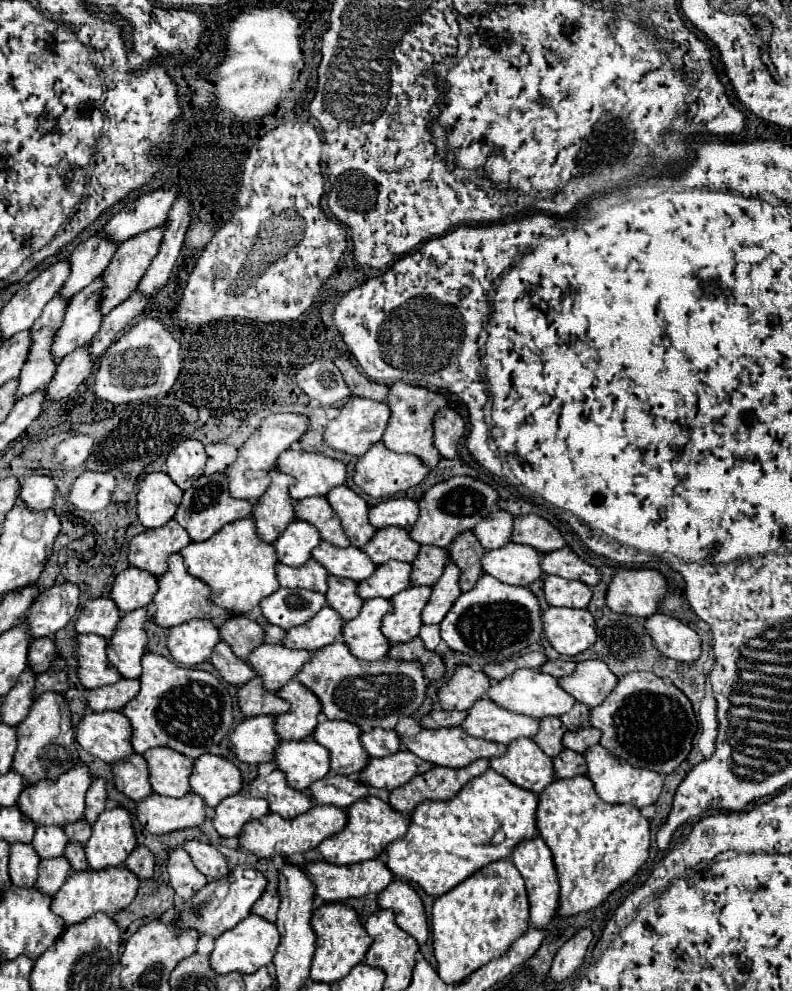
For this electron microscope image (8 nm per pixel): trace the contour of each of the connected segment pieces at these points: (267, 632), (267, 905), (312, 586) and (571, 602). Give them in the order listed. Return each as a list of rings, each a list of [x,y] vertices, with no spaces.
[[[261,624],[263,628],[263,642],[265,644],[279,644],[285,636],[285,630],[279,628],[279,626],[273,626],[273,624]]]
[[[267,884],[263,896],[253,904],[251,912],[269,920],[269,922],[275,922],[275,916],[277,916],[277,910],[279,910],[279,894],[277,894],[277,886],[275,884]]]
[[[307,560],[303,566],[293,568],[285,564],[277,564],[277,580],[281,588],[307,588],[313,592],[327,592],[327,570],[321,564],[313,564]]]
[[[545,576],[543,594],[549,606],[573,606],[587,608],[591,600],[591,588],[587,584],[565,580],[559,576]]]

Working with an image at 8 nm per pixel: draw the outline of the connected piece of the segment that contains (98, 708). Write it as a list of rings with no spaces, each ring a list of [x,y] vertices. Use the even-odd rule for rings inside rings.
[[[121,678],[119,682],[111,684],[111,686],[89,690],[87,704],[95,712],[121,710],[133,696],[137,696],[137,690],[139,690],[139,680]]]

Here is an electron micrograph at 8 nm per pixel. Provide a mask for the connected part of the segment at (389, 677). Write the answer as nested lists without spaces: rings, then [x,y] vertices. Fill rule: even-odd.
[[[333,642],[311,654],[311,660],[295,678],[319,698],[321,712],[329,720],[347,720],[363,732],[373,730],[373,726],[393,730],[401,716],[411,716],[421,706],[429,684],[423,678],[421,664],[389,658],[363,662],[349,654],[345,642]]]

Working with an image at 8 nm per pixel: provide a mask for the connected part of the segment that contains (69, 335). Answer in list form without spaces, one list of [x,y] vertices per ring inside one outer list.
[[[95,280],[85,290],[77,292],[65,308],[63,324],[53,336],[53,358],[61,360],[73,350],[91,342],[95,332],[101,328],[101,314],[99,314],[99,300],[101,300],[101,284],[103,280]]]

